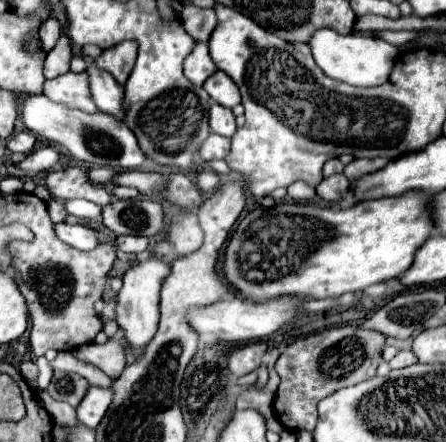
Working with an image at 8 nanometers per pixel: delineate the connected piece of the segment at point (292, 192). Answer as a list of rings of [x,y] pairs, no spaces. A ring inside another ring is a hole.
[[[297,180],[297,182],[287,186],[287,196],[293,198],[293,200],[299,200],[299,202],[301,200],[311,200],[311,198],[315,198],[315,188],[309,186],[307,182]]]

